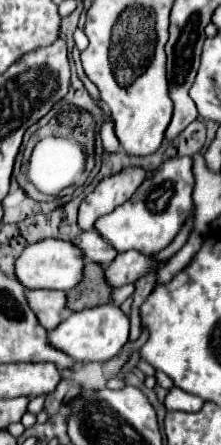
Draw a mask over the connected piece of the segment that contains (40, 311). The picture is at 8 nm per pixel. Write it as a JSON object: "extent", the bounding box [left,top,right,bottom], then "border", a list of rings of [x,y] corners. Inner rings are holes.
{"extent":[26,289,66,331],"border":[[[26,289],[26,301],[46,331],[56,329],[62,323],[62,311],[66,307],[64,291],[28,291]]]}

